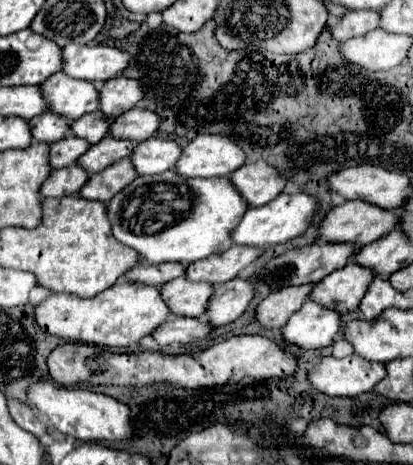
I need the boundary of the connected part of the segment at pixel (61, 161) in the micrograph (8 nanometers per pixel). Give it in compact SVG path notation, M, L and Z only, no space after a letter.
M67 136L65 140L51 144L51 164L53 168L65 168L79 160L89 150L89 142L77 136Z

